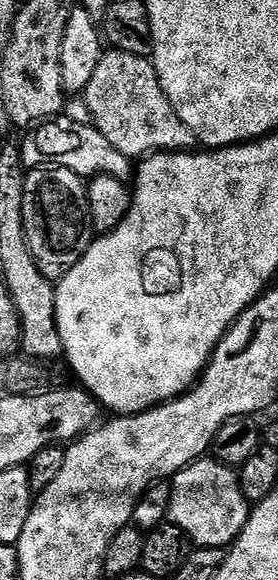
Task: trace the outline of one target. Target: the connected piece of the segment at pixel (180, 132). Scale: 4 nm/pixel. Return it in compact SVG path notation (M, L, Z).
M108 48L89 79L89 87L81 97L87 101L96 129L121 151L121 155L142 159L152 153L187 151L192 148L193 134L181 123L173 103L165 95L157 79L154 64L141 55Z

